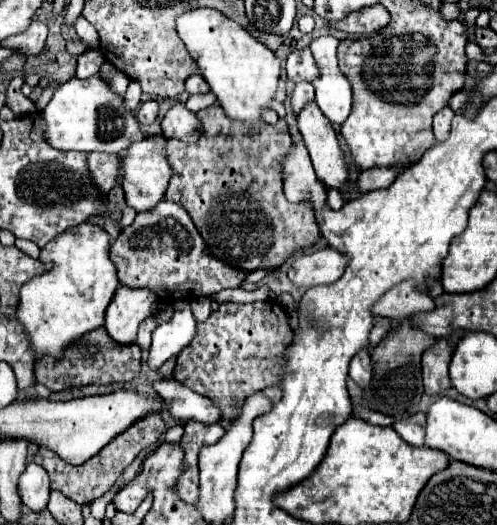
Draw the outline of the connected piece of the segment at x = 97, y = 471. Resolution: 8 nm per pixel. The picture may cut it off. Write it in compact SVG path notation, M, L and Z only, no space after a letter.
M151 412L145 418L131 424L131 428L127 428L125 432L115 436L115 440L111 440L111 444L107 444L107 448L103 448L103 452L99 452L91 460L87 460L85 464L79 464L79 466L65 464L65 460L61 456L57 456L55 452L51 452L49 448L43 448L43 446L37 450L33 460L47 470L47 474L51 478L51 488L59 490L61 494L65 494L67 498L71 498L71 500L75 500L77 504L83 506L83 504L89 504L89 502L101 498L115 484L115 480L123 474L123 470L135 460L135 456L143 448L149 448L151 444L161 440L165 430L167 430L167 426L165 426L161 414Z

